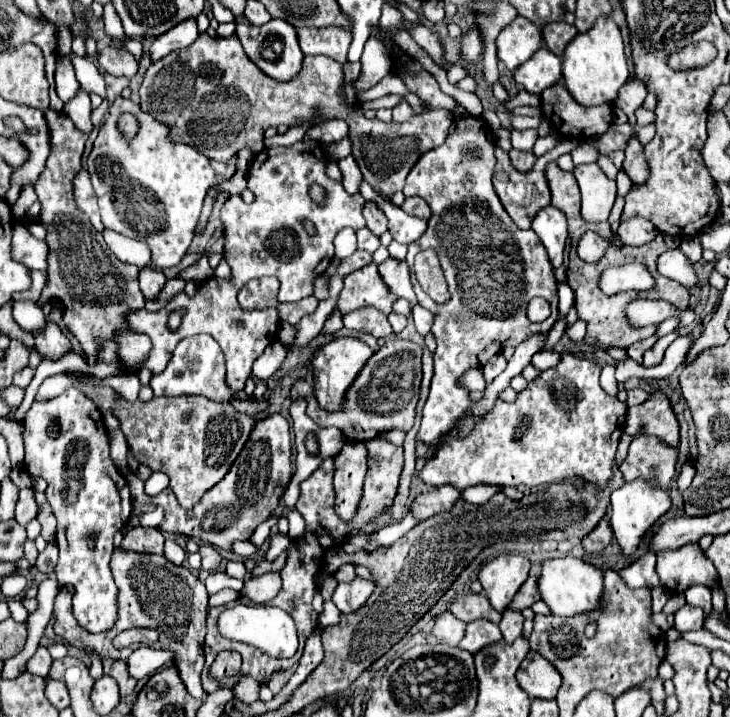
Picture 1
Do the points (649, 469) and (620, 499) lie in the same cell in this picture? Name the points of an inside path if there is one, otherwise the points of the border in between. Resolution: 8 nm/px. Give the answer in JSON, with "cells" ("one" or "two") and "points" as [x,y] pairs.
{"cells":"two","points":[[626,481],[630,482],[636,480],[637,478],[644,478],[645,480],[648,480],[652,485],[657,485],[658,487],[668,489]]}

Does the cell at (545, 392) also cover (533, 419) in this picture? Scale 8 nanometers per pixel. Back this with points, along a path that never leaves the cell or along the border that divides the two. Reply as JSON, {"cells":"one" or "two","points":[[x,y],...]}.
{"cells":"one","points":[[538,406]]}

